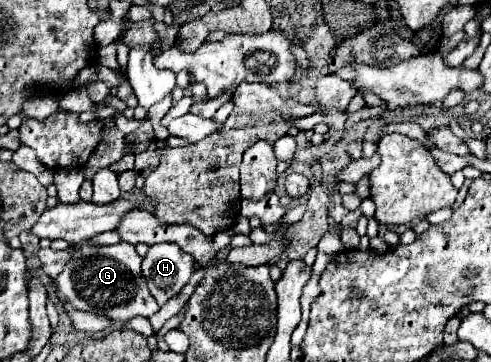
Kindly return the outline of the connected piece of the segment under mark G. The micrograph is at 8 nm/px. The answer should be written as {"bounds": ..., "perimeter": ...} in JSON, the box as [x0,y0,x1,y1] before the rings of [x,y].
{"bounds":[57,242,159,322],"perimeter":[[[121,242],[115,246],[91,246],[91,244],[73,244],[75,256],[57,276],[57,286],[63,298],[73,304],[77,310],[105,314],[115,322],[129,322],[135,316],[153,316],[159,306],[153,300],[145,278],[141,276],[141,256],[135,246]]]}

